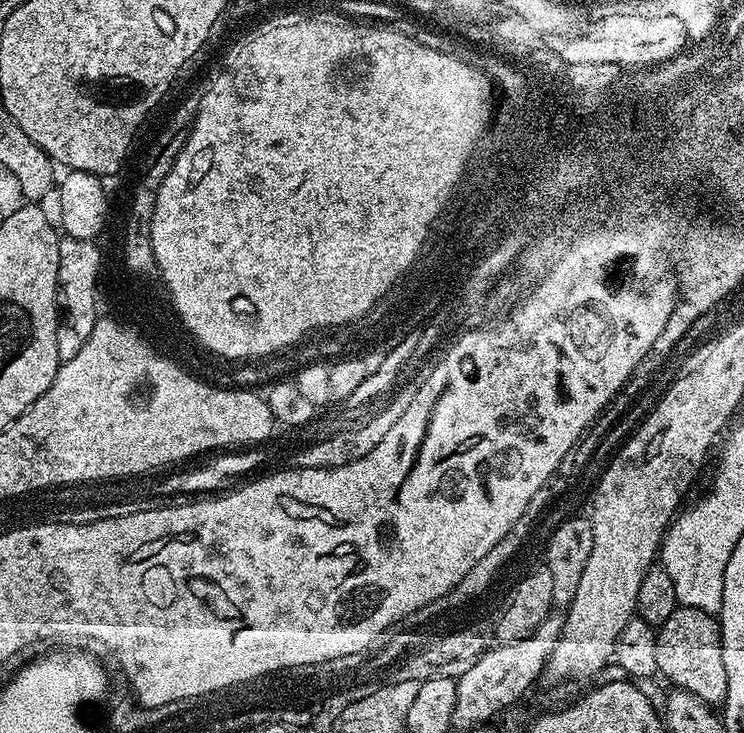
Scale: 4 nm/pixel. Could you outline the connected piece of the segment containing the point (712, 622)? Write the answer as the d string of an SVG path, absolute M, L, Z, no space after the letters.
M678 606L664 624L659 625L657 673L672 683L673 689L689 692L709 706L723 705L728 696L726 662L722 658L720 621L706 610Z

